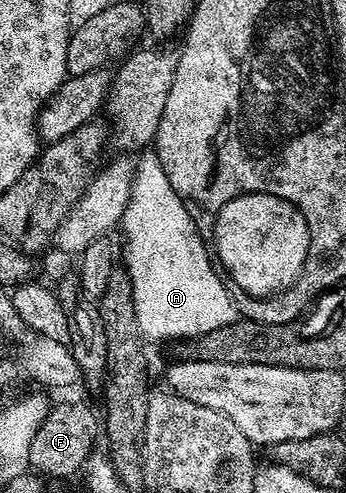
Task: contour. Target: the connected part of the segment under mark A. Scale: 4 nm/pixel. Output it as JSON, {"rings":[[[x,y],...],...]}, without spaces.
{"rings":[[[147,152],[143,159],[135,162],[135,175],[131,177],[131,195],[123,213],[123,258],[125,269],[132,284],[133,308],[136,320],[144,339],[150,338],[187,338],[194,340],[202,334],[213,332],[227,326],[237,318],[237,302],[227,291],[228,283],[215,275],[212,255],[208,247],[203,247],[203,238],[186,210],[184,199],[180,198],[173,184],[165,176],[159,159],[154,153]]]}

